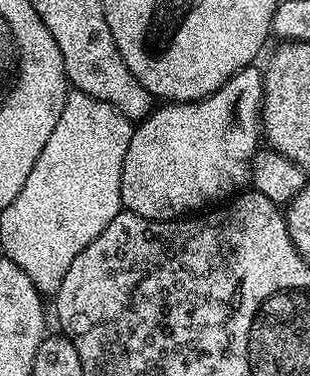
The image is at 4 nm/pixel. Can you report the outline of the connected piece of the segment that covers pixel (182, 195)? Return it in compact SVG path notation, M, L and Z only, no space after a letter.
M251 65L240 69L228 81L224 81L216 93L203 99L191 103L163 102L142 124L139 122L135 126L132 141L128 141L128 153L124 153L124 173L120 177L120 193L125 210L145 219L180 219L229 200L251 182L250 162L254 160L254 154L260 150L264 139L263 72L256 68Z

